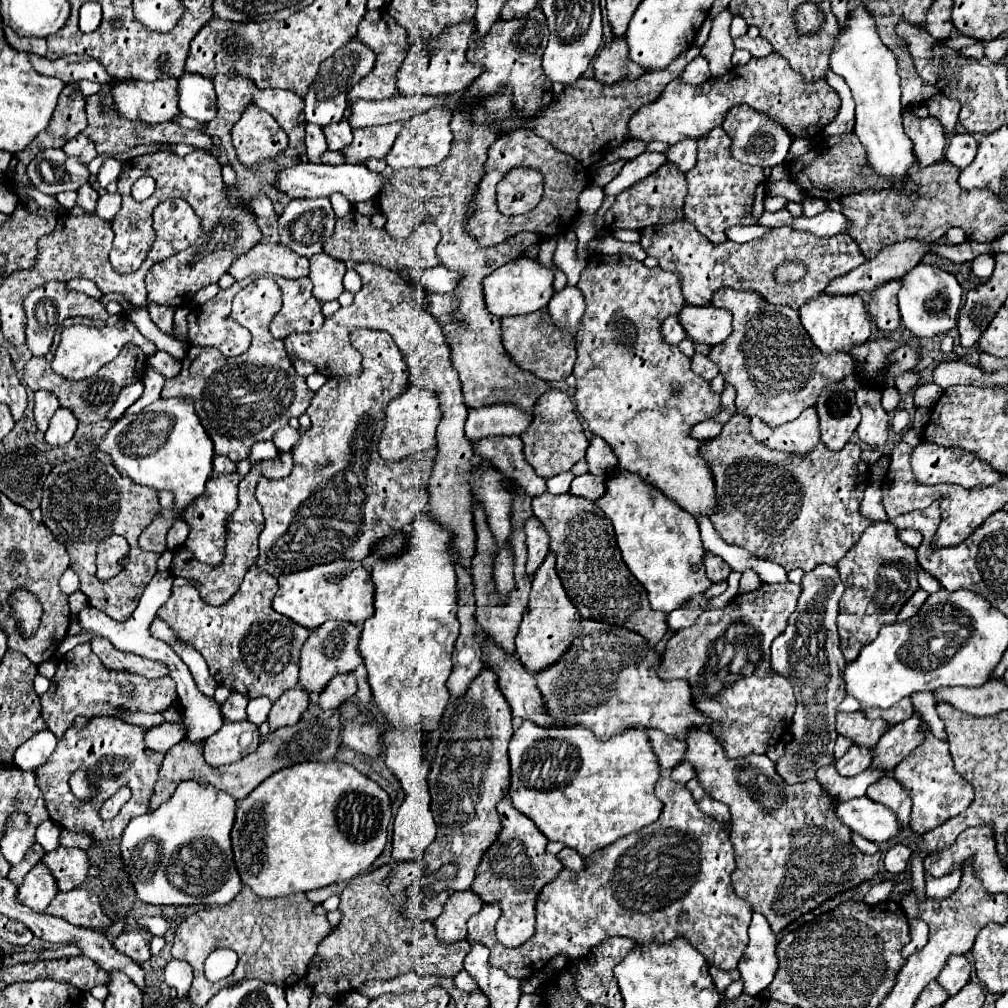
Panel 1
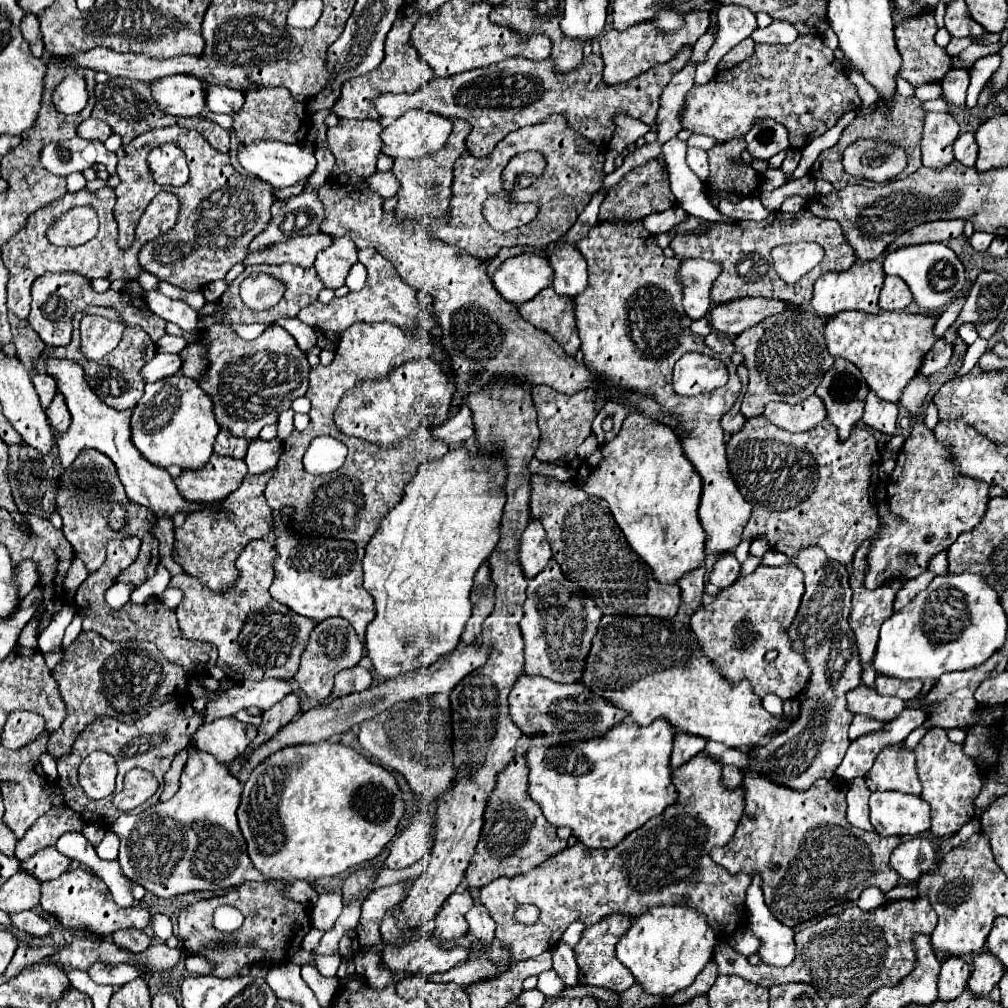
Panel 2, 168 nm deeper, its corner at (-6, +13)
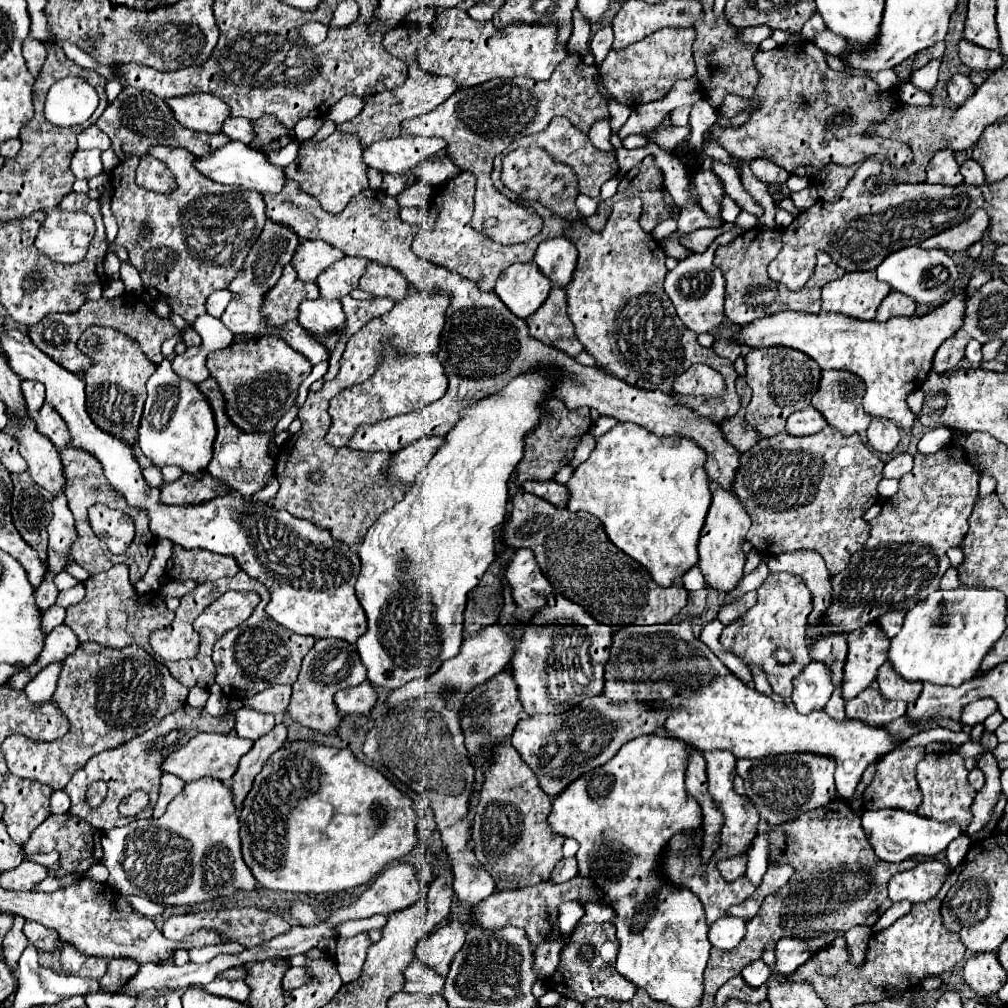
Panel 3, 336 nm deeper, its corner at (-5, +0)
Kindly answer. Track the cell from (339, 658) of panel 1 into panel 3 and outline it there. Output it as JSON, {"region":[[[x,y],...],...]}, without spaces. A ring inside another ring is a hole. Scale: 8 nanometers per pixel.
{"region":[[[319,639],[303,659],[299,679],[293,683],[293,695],[287,713],[303,727],[319,733],[331,733],[341,723],[341,715],[337,705],[333,703],[333,695],[345,687],[361,685],[365,679],[367,671],[359,659],[355,645],[341,639]]]}

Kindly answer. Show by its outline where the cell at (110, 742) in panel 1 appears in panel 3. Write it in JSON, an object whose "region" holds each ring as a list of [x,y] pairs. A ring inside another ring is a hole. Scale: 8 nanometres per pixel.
{"region":[[[179,707],[175,713],[167,715],[165,719],[161,719],[159,725],[155,725],[153,729],[145,731],[143,735],[123,743],[121,747],[117,749],[109,749],[109,751],[103,751],[99,755],[95,755],[93,759],[89,759],[89,763],[79,769],[71,781],[67,783],[67,787],[63,789],[69,797],[71,797],[71,813],[73,815],[79,815],[81,819],[89,821],[91,825],[95,825],[97,829],[113,829],[115,827],[122,827],[136,819],[147,819],[151,818],[151,813],[153,813],[153,805],[157,803],[157,795],[159,795],[159,779],[163,775],[161,771],[161,763],[163,759],[177,751],[179,747],[183,747],[189,739],[193,739],[197,733],[201,731],[217,731],[217,733],[231,733],[235,729],[235,717],[233,713],[227,713],[225,719],[219,719],[219,717],[213,717],[205,711],[205,707]],[[103,779],[107,785],[109,785],[109,801],[105,807],[97,807],[97,809],[91,809],[85,795],[87,795],[87,787],[95,781]],[[133,791],[145,791],[149,795],[149,805],[147,808],[141,811],[136,816],[121,817],[117,807],[119,803],[129,797]]]}

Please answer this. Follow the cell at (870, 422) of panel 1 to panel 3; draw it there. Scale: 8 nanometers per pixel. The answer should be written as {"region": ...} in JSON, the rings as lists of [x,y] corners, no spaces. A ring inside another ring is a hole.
{"region":[[[873,417],[867,429],[867,439],[877,453],[893,453],[901,441],[901,429],[889,419]]]}

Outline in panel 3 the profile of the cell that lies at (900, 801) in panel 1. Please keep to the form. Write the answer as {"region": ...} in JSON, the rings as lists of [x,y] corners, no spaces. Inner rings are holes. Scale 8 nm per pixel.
{"region":[[[899,747],[893,749],[883,759],[879,759],[875,765],[875,775],[863,791],[863,809],[877,811],[885,807],[897,807],[903,811],[917,811],[923,797],[921,797],[919,783],[915,779],[915,767],[923,757],[925,757],[925,747]]]}

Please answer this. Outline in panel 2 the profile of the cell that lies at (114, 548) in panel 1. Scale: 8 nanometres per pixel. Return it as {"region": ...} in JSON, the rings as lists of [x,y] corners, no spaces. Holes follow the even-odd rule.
{"region":[[[138,536],[114,538],[114,540],[110,540],[106,544],[106,562],[102,564],[102,568],[98,568],[94,574],[90,574],[82,582],[82,586],[78,588],[78,592],[86,592],[86,600],[88,600],[88,606],[82,608],[82,612],[86,614],[82,628],[84,630],[94,630],[94,632],[102,634],[106,640],[114,640],[114,642],[124,642],[124,640],[146,640],[146,642],[152,642],[164,654],[166,660],[170,660],[174,664],[180,664],[188,672],[206,674],[216,664],[216,656],[218,656],[216,648],[212,644],[208,644],[208,642],[180,638],[175,610],[164,608],[158,598],[148,598],[140,606],[126,604],[126,606],[122,606],[117,611],[106,606],[106,602],[104,602],[106,590],[112,586],[112,582],[118,576],[118,572],[124,570],[128,564],[134,562],[134,558],[138,556],[138,552],[140,552],[140,540],[138,540]]]}

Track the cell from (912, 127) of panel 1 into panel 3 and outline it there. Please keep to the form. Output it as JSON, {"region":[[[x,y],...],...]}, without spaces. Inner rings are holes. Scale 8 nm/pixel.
{"region":[[[943,149],[935,153],[935,157],[929,161],[929,167],[927,167],[927,183],[939,183],[949,187],[963,183],[953,151]]]}

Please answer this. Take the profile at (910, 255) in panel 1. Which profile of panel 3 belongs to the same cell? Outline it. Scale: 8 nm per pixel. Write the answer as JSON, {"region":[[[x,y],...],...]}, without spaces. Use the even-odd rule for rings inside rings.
{"region":[[[975,211],[969,219],[923,241],[923,247],[943,251],[965,251],[983,237],[987,227],[989,227],[989,215],[985,211]]]}

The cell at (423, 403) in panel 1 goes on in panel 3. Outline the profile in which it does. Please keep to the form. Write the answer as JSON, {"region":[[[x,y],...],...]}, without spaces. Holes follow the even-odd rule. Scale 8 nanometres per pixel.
{"region":[[[389,339],[383,341],[383,361],[379,363],[375,375],[365,383],[345,387],[329,403],[329,415],[333,419],[327,433],[327,441],[335,447],[345,447],[349,437],[359,425],[373,425],[377,421],[417,411],[437,399],[447,391],[447,377],[435,353],[429,355],[399,355],[389,345]]]}

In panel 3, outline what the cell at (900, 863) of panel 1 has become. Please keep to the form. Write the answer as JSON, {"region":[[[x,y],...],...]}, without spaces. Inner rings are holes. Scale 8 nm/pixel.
{"region":[[[935,859],[923,861],[911,871],[893,875],[893,879],[889,881],[889,899],[893,903],[929,901],[939,893],[945,879],[949,877],[949,873],[951,873],[951,869],[945,867],[941,861],[935,861]]]}

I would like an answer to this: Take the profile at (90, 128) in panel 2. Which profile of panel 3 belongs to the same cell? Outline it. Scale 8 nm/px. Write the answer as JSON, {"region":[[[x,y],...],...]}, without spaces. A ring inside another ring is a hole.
{"region":[[[91,125],[89,129],[81,131],[77,143],[79,143],[79,149],[93,149],[93,147],[97,147],[97,149],[105,151],[105,149],[111,147],[111,139],[97,125]]]}

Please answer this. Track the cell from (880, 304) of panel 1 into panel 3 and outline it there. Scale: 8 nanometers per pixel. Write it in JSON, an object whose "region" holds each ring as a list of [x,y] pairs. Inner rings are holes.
{"region":[[[891,291],[891,293],[883,299],[883,303],[879,305],[875,319],[877,319],[877,321],[887,321],[887,319],[891,319],[891,317],[895,317],[895,315],[905,315],[905,317],[909,317],[909,315],[915,313],[915,307],[917,307],[917,303],[913,303],[913,299],[909,299],[907,295],[901,295],[899,291]]]}

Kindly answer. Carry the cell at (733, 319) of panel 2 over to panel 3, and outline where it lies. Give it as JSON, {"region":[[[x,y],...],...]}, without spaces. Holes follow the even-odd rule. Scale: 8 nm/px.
{"region":[[[961,287],[949,301],[945,301],[943,305],[939,305],[937,309],[933,309],[925,315],[893,317],[885,323],[861,321],[861,319],[853,319],[847,315],[837,315],[837,313],[809,315],[809,313],[801,313],[801,311],[783,311],[777,315],[757,319],[747,327],[741,327],[741,331],[735,335],[735,339],[749,347],[791,347],[791,349],[797,349],[797,351],[809,355],[821,369],[847,369],[865,381],[867,391],[865,391],[865,399],[863,399],[863,409],[869,415],[885,417],[895,423],[899,423],[905,417],[913,417],[913,421],[915,421],[915,415],[907,407],[905,397],[909,393],[913,393],[915,389],[919,389],[923,385],[923,381],[927,379],[937,347],[961,329],[963,317],[965,317],[965,301],[967,301],[965,287]]]}

